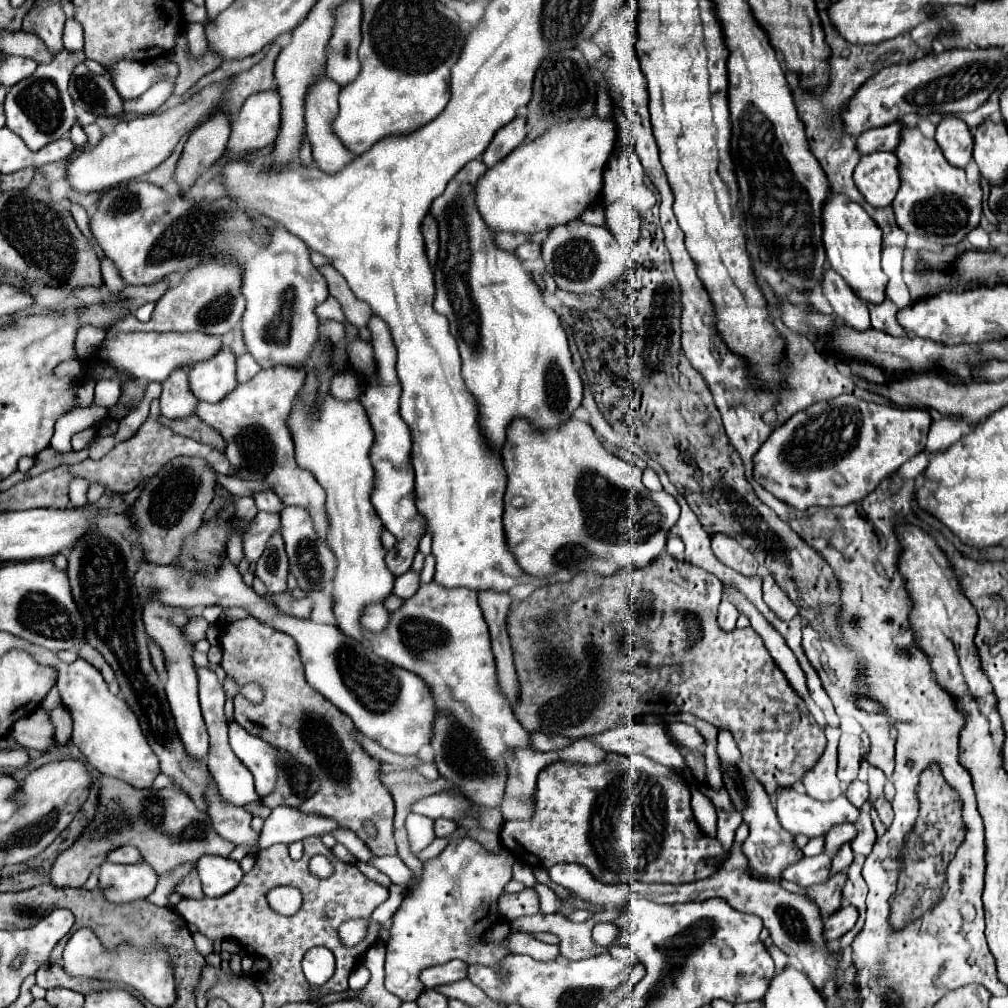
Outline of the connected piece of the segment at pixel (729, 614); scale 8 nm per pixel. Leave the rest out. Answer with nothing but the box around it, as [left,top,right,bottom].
[717,599,739,631]

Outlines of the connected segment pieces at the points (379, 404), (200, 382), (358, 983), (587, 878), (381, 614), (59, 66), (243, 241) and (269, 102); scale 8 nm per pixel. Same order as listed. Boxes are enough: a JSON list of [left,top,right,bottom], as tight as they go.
[[359,317,425,575],[189,347,235,403],[349,965,369,991],[547,863,641,909],[361,605,389,631],[5,51,85,151],[91,179,329,369],[229,89,281,157]]

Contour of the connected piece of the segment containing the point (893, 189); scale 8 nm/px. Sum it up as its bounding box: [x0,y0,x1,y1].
[853,151,899,207]

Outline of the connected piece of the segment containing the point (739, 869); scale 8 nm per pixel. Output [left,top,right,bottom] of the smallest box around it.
[651,849,839,989]

